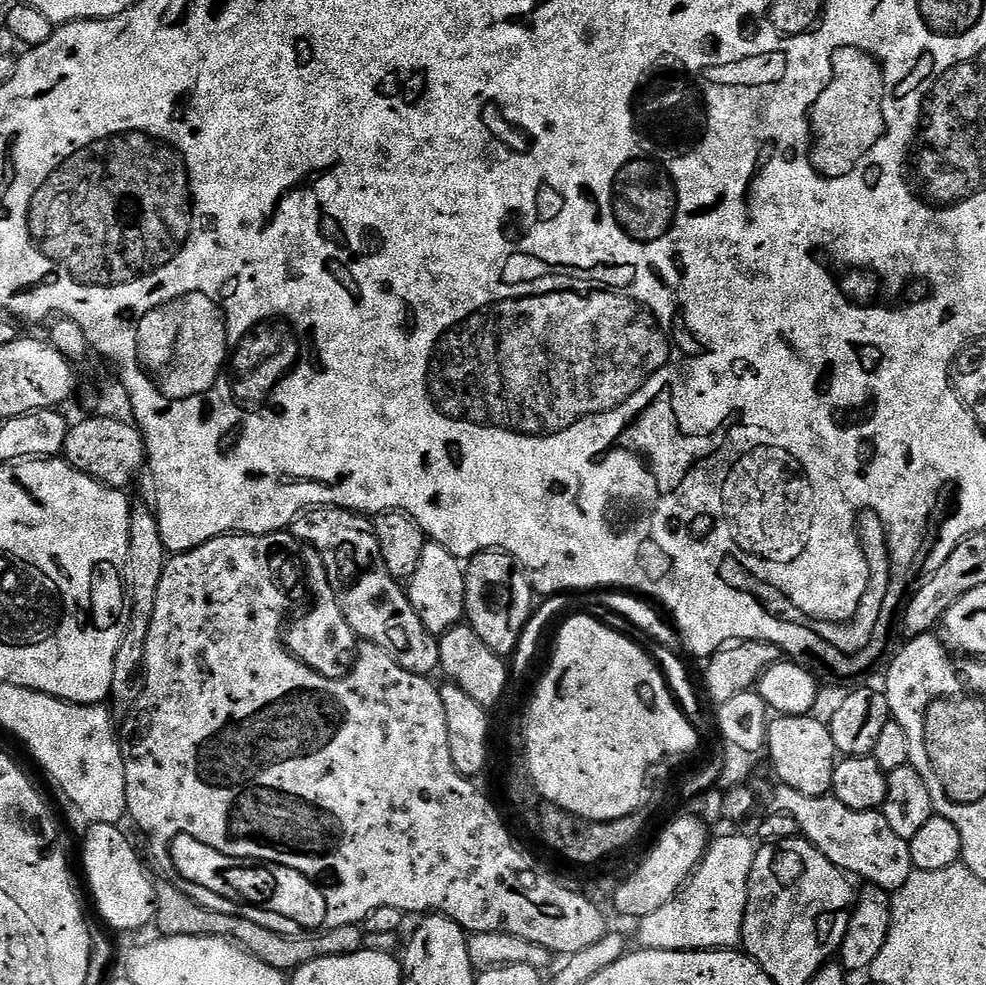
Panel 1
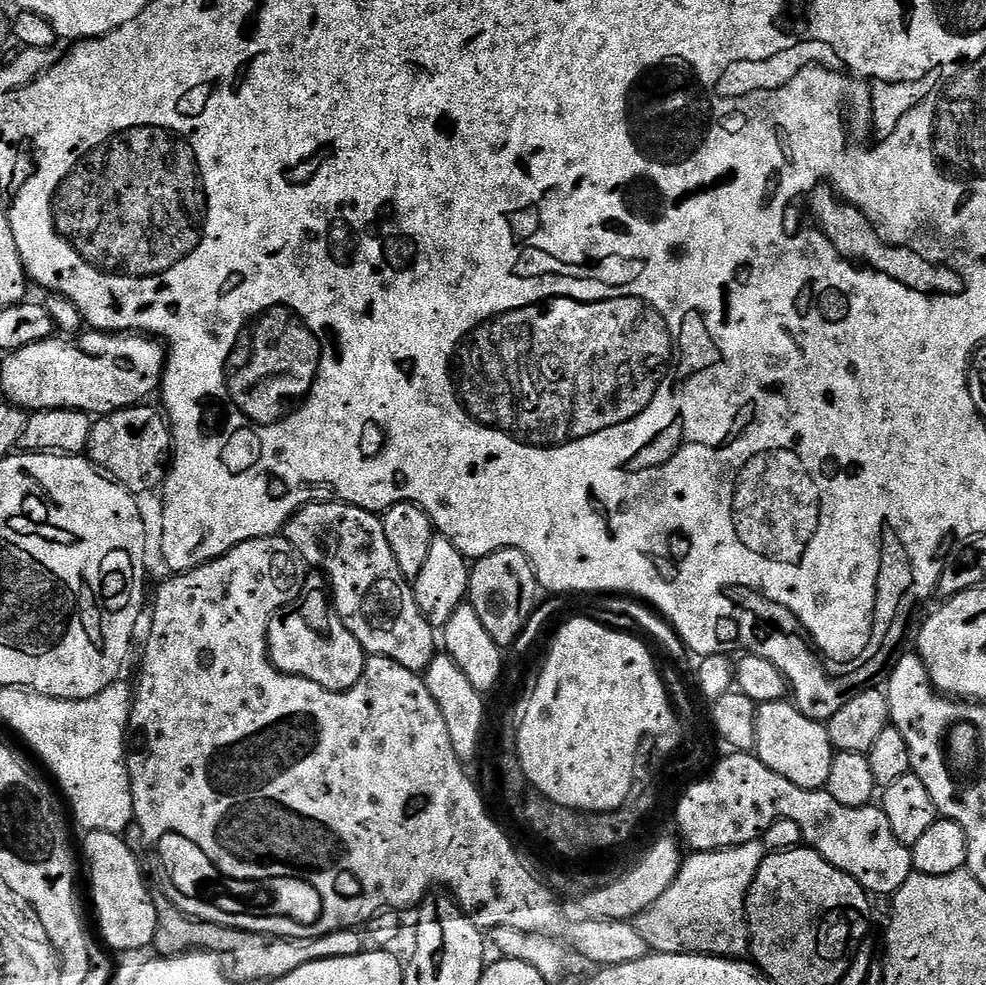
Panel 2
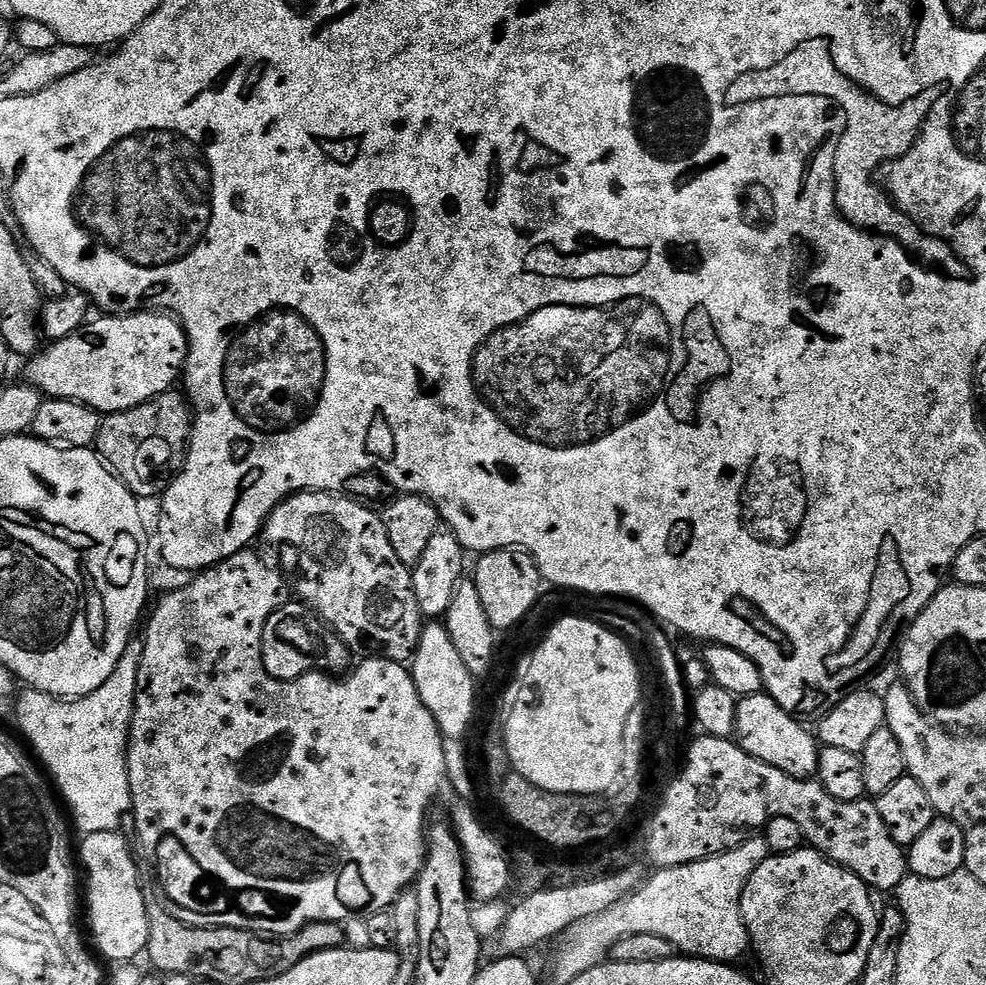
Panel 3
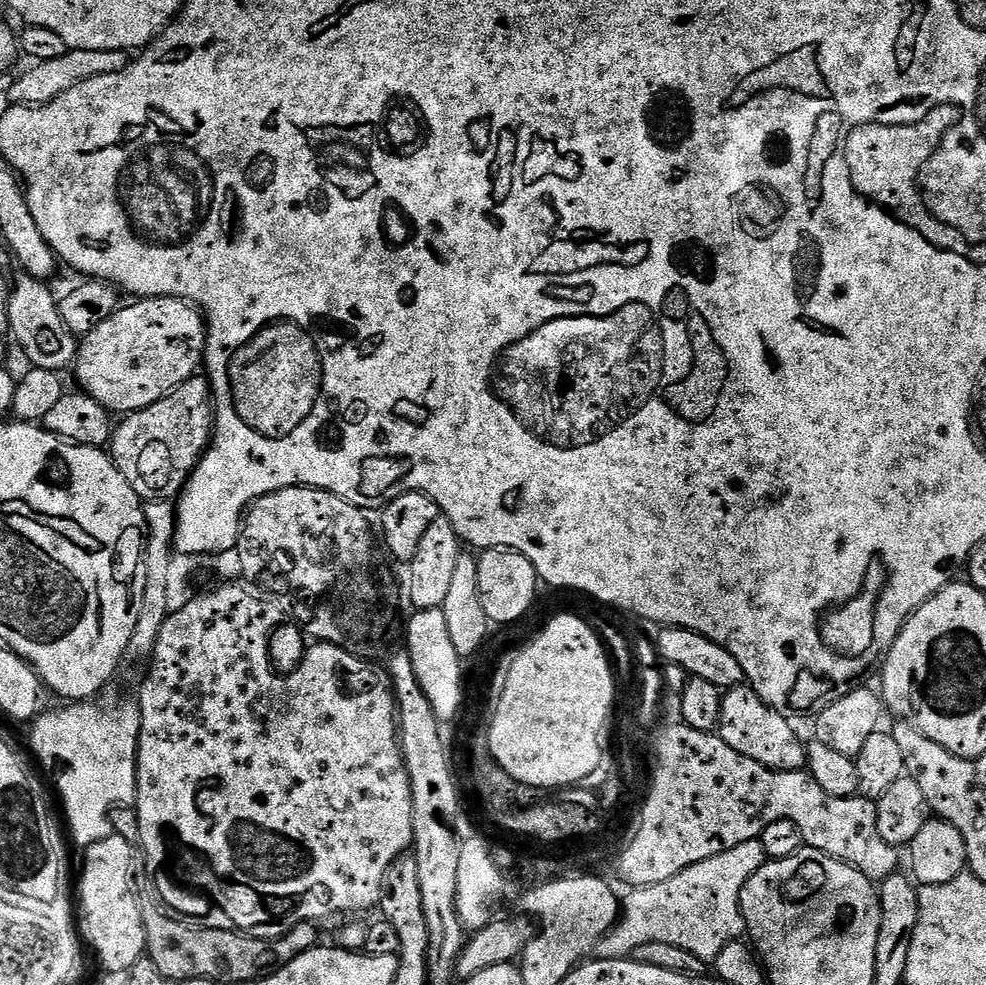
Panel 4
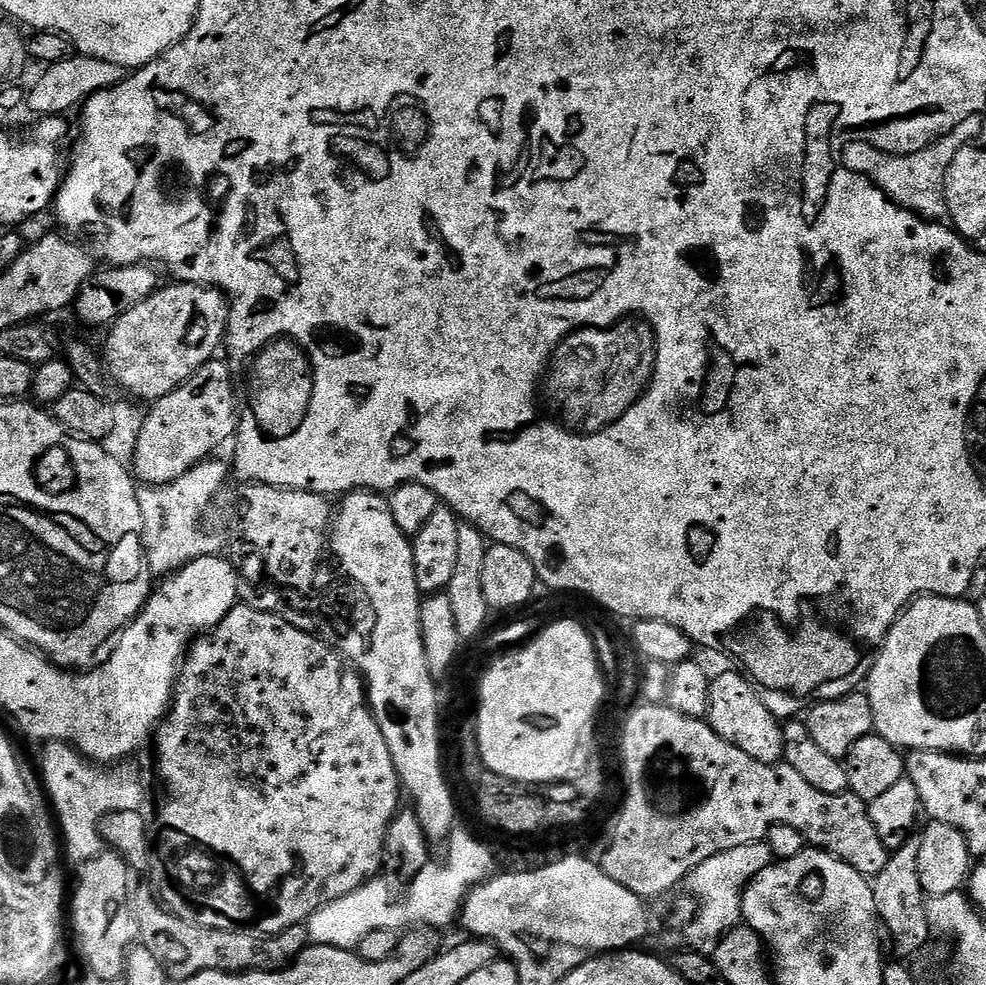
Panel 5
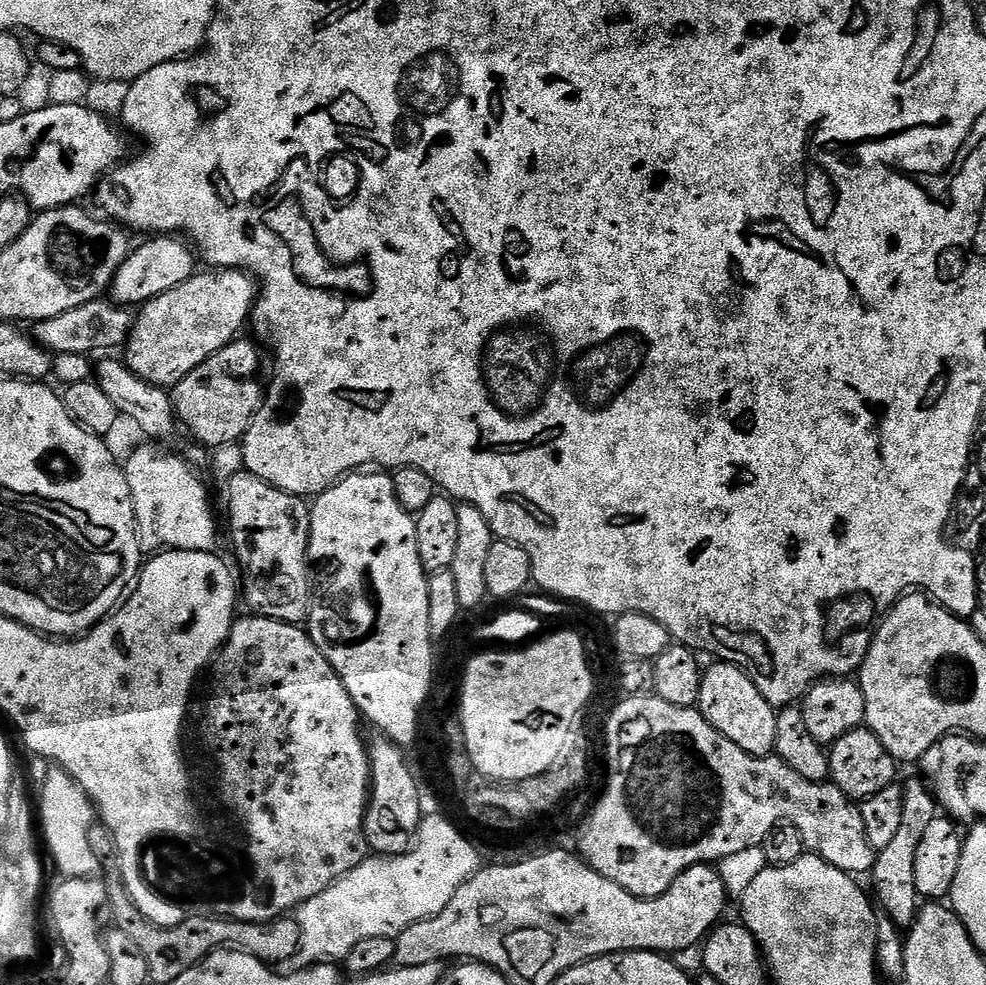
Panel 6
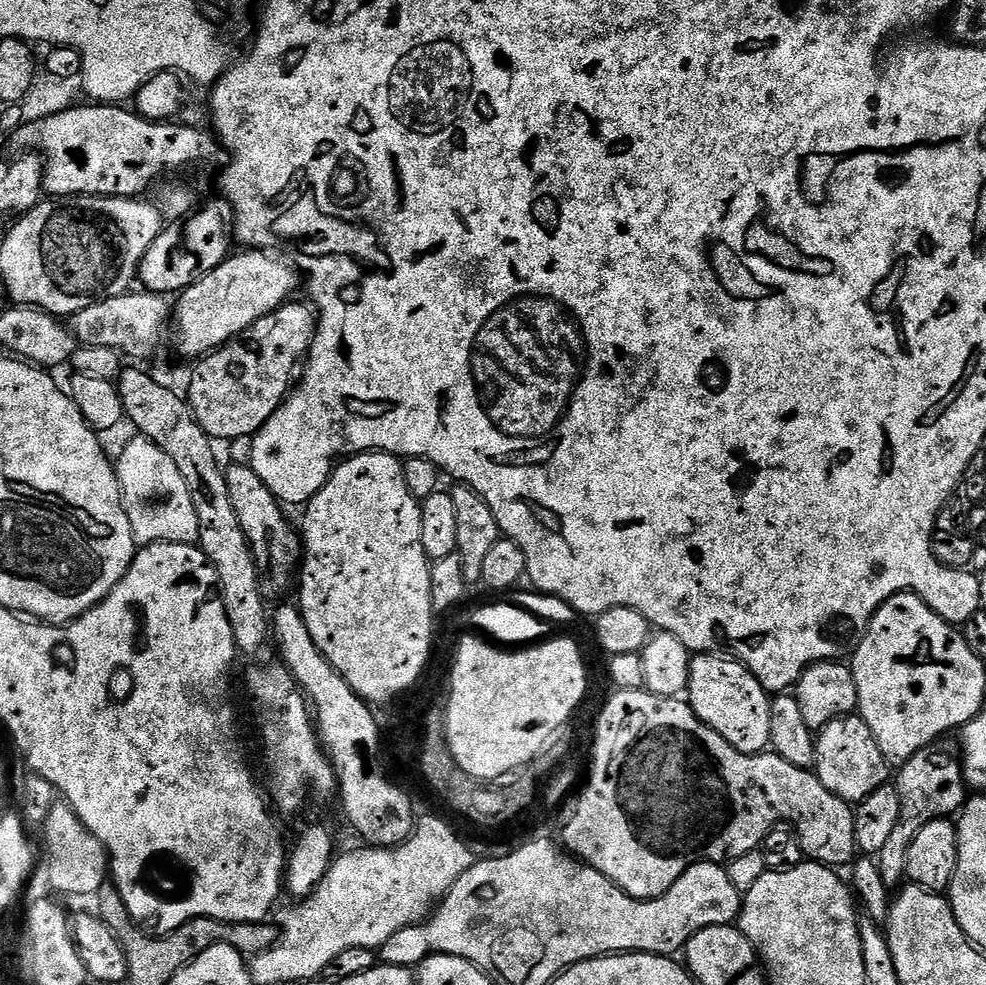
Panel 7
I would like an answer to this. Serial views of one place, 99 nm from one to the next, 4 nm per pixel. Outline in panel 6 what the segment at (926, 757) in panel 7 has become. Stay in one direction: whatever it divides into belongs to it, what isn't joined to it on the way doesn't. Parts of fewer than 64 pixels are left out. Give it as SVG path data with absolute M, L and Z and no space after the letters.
M917 778L917 780L910 781L909 784L905 783L903 785L903 790L904 790L904 801L902 802L902 826L898 830L898 835L895 836L894 839L892 839L892 841L890 841L890 846L886 846L885 848L879 849L879 851L877 851L876 865L874 865L874 867L871 870L870 879L872 879L873 886L876 887L876 894L874 893L875 899L878 901L878 904L879 904L878 899L880 899L880 904L882 907L884 907L881 908L883 915L889 916L889 918L891 918L892 921L896 924L897 928L901 930L907 930L911 928L912 921L916 913L919 912L922 907L922 898L918 894L918 890L916 889L916 883L914 882L914 854L918 854L918 846L922 842L922 837L924 837L925 831L928 829L928 827L930 827L930 822L934 822L934 818L938 815L938 805L935 796L932 795L931 788L928 787L927 783L925 783L923 779Z

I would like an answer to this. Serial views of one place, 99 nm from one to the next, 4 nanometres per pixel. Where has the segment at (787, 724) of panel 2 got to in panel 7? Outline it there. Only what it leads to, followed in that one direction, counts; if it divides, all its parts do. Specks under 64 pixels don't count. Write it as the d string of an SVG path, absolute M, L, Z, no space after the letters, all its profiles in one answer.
M724 654L693 655L686 703L703 724L710 726L734 750L759 756L770 745L770 694L745 664Z

